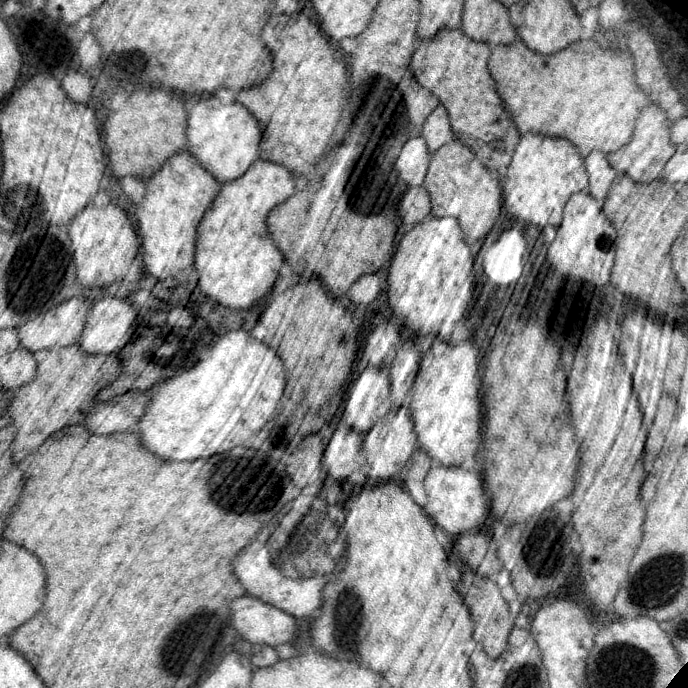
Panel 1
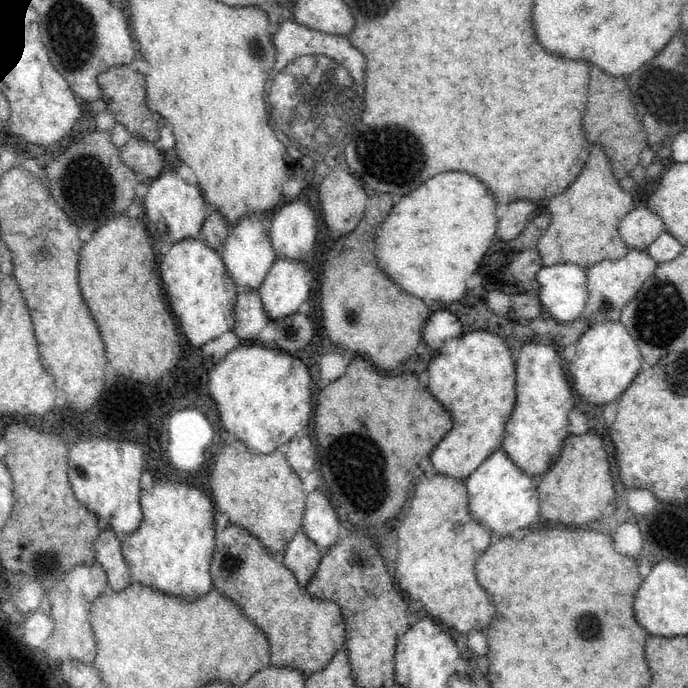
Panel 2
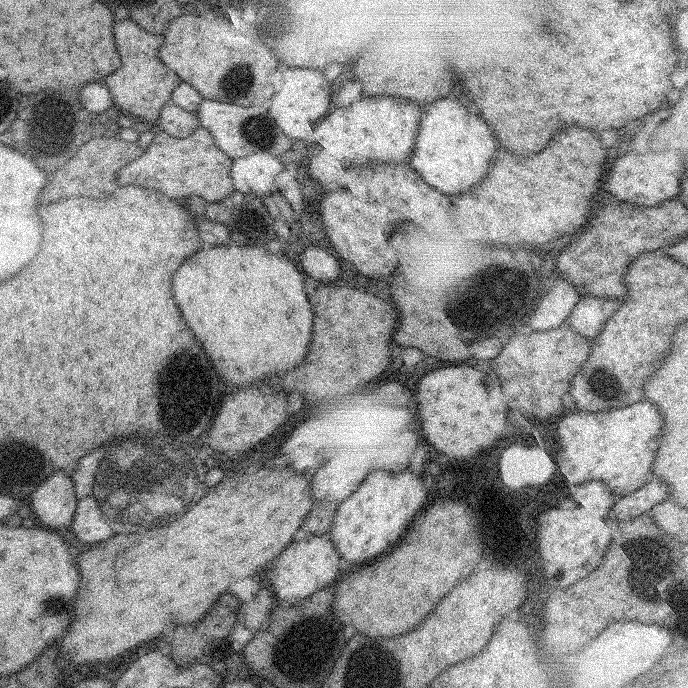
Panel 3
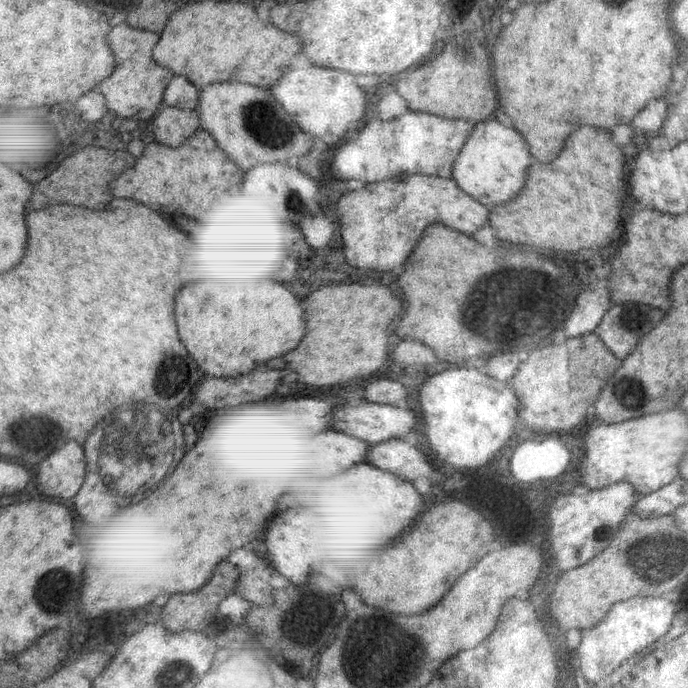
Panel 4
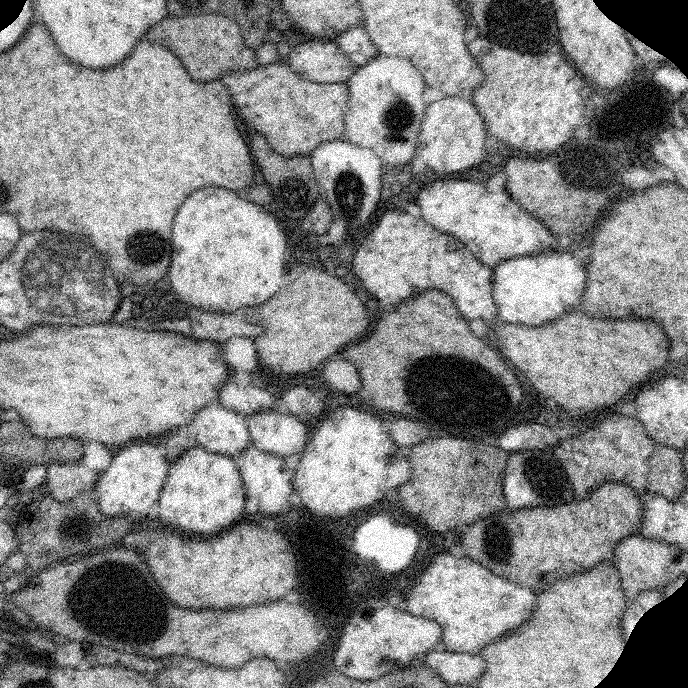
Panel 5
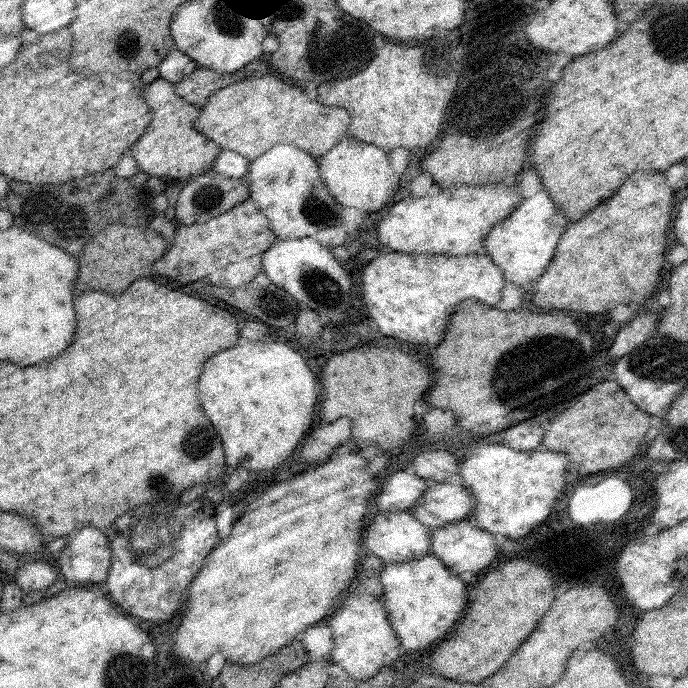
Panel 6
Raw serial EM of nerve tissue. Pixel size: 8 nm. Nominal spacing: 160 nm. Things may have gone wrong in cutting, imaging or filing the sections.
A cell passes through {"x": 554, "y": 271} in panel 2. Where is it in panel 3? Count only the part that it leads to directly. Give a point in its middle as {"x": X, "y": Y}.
{"x": 253, "y": 174}

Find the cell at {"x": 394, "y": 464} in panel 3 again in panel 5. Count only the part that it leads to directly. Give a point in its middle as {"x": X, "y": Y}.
{"x": 259, "y": 471}

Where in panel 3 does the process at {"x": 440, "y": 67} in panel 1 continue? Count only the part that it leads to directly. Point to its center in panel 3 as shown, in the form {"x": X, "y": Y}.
{"x": 635, "y": 341}

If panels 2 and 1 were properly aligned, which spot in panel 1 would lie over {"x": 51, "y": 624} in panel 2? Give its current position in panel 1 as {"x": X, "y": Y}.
{"x": 684, "y": 125}

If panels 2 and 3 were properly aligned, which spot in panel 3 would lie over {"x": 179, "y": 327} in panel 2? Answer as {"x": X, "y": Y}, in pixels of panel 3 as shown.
{"x": 406, "y": 512}

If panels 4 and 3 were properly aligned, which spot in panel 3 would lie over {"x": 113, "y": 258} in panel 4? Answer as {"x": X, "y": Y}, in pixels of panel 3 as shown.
{"x": 132, "y": 253}

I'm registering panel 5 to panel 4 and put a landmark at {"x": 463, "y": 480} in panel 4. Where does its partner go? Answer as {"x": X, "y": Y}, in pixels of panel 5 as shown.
{"x": 286, "y": 505}

